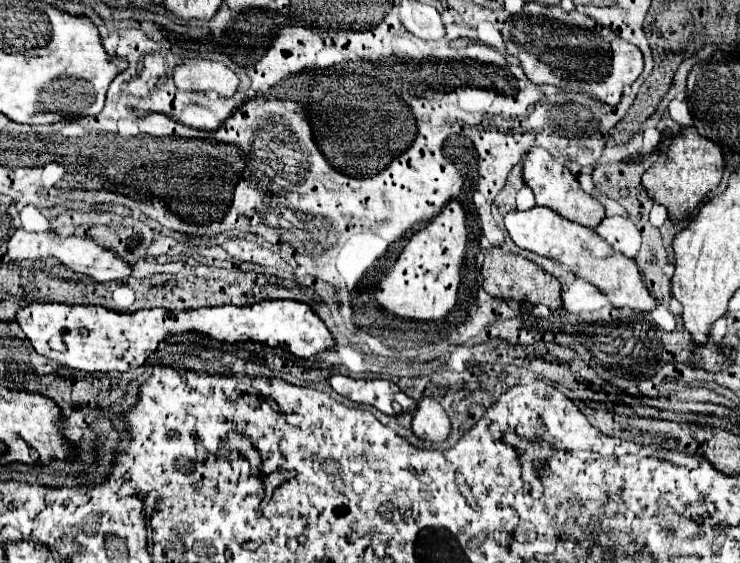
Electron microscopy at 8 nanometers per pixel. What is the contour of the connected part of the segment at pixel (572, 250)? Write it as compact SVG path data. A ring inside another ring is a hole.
M534 206L524 212L514 210L504 216L504 224L516 246L532 250L540 256L548 256L552 260L560 260L576 276L580 276L580 278L588 280L590 284L594 284L596 288L600 288L616 308L630 306L632 310L640 310L640 312L652 312L656 308L656 298L650 296L648 288L644 286L644 282L638 274L636 262L632 258L624 256L622 252L616 252L594 230L590 230L582 224L576 224L546 206Z

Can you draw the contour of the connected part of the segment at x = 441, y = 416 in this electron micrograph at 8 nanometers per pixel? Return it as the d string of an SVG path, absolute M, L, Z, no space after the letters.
M424 396L412 416L412 430L418 438L428 442L442 442L450 434L450 418L436 398Z

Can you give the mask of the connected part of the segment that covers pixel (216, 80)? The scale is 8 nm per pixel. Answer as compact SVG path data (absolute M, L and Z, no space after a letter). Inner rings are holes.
M186 58L174 68L174 82L180 90L218 92L220 96L232 96L238 90L238 76L222 62Z

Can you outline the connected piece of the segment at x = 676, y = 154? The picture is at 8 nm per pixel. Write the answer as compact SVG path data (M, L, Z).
M688 126L672 138L672 144L668 144L658 160L644 172L642 184L654 202L668 208L668 216L672 222L682 222L688 220L700 206L702 198L720 184L722 172L722 150L712 140L700 136L692 126Z

